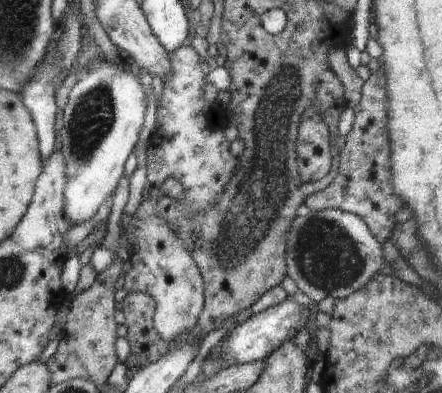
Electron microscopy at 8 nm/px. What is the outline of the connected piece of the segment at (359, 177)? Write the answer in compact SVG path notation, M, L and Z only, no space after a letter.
M379 68L363 84L360 102L353 108L355 118L351 130L345 136L346 142L340 148L340 162L335 179L318 193L306 196L303 204L312 212L338 209L354 213L364 220L370 234L379 243L390 239L396 223L396 212L404 206L400 196L394 192L390 176L390 142L388 142L388 94L386 94L386 72Z

